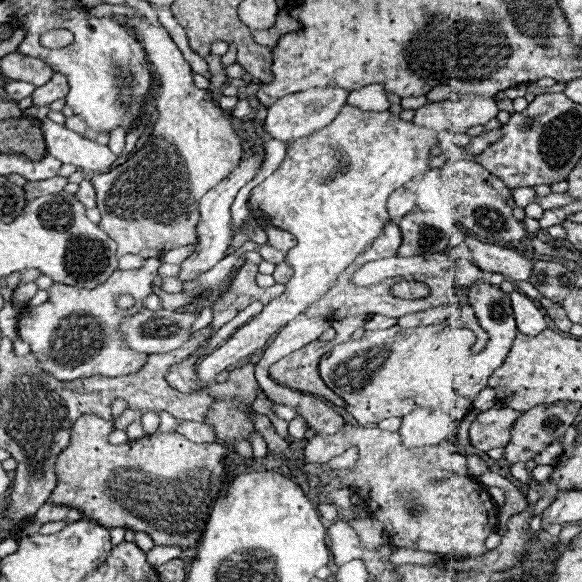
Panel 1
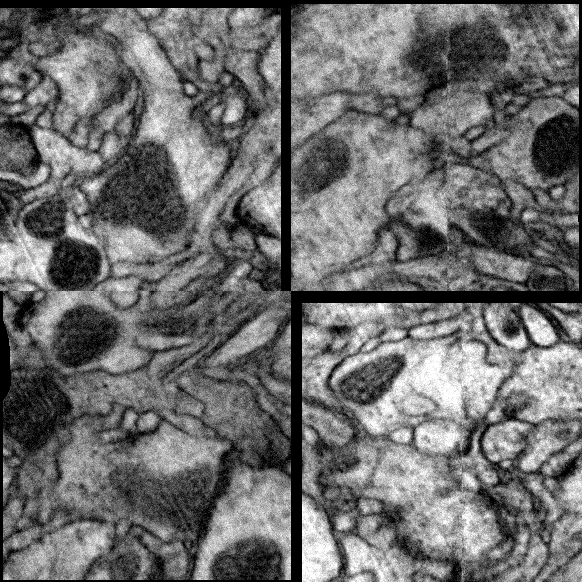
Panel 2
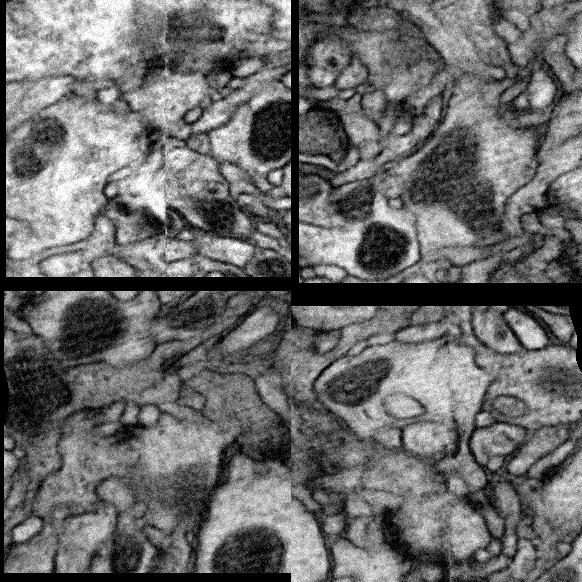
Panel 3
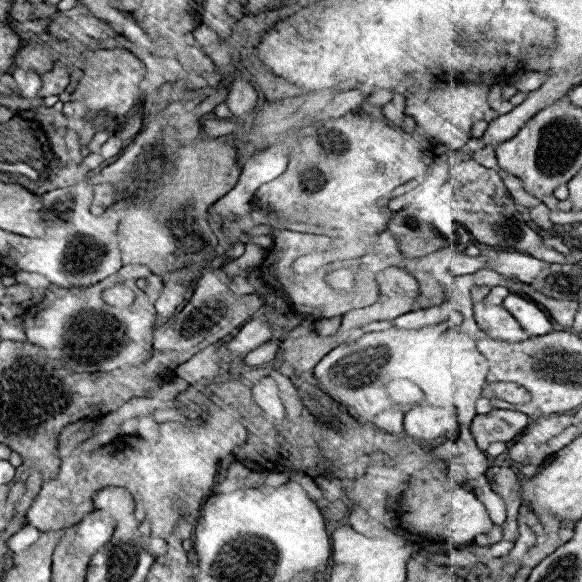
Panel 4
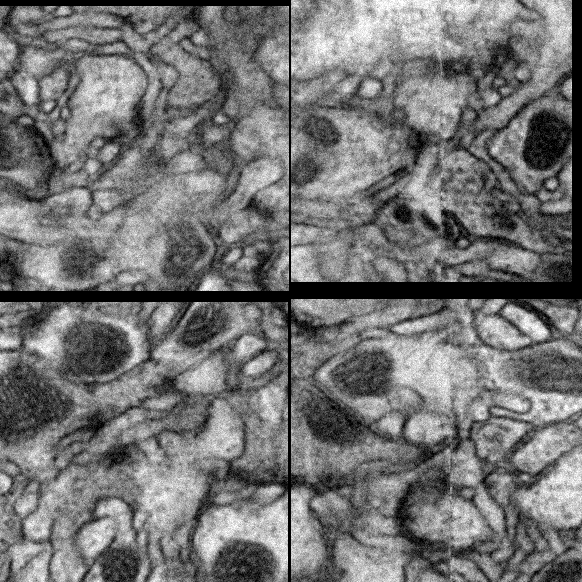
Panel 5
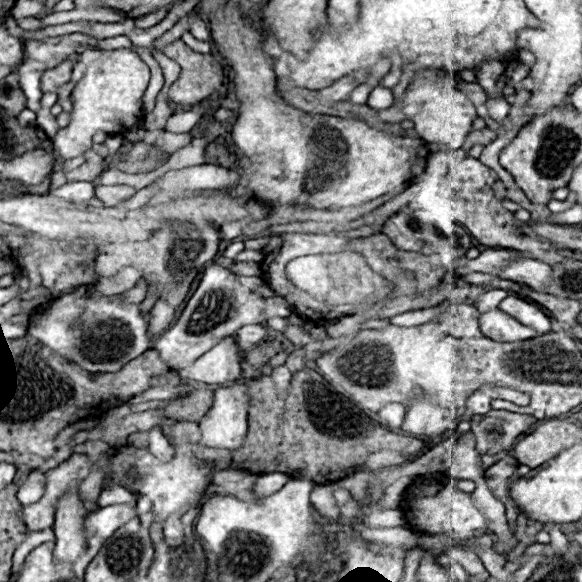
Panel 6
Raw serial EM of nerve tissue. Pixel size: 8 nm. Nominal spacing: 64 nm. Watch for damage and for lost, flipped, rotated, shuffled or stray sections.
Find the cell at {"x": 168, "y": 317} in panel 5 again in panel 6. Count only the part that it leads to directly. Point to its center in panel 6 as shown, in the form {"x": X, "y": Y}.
{"x": 159, "y": 317}

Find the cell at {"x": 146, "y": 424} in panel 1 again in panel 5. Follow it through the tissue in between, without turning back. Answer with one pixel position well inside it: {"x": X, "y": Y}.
{"x": 151, "y": 448}

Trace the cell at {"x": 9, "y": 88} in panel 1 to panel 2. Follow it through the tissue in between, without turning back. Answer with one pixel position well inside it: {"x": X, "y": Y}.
{"x": 5, "y": 93}

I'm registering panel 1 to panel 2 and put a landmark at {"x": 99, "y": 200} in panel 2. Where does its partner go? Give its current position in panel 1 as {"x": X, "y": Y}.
{"x": 110, "y": 193}

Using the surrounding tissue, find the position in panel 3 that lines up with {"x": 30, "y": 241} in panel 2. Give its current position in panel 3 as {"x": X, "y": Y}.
{"x": 339, "y": 226}

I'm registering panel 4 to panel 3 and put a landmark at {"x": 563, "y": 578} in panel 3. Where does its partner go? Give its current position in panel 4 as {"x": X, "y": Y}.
{"x": 564, "y": 564}

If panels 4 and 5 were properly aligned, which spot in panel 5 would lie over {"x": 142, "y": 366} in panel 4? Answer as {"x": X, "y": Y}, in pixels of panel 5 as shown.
{"x": 139, "y": 377}

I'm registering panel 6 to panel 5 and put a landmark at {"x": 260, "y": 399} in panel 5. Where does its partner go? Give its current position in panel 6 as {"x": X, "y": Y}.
{"x": 263, "y": 388}

